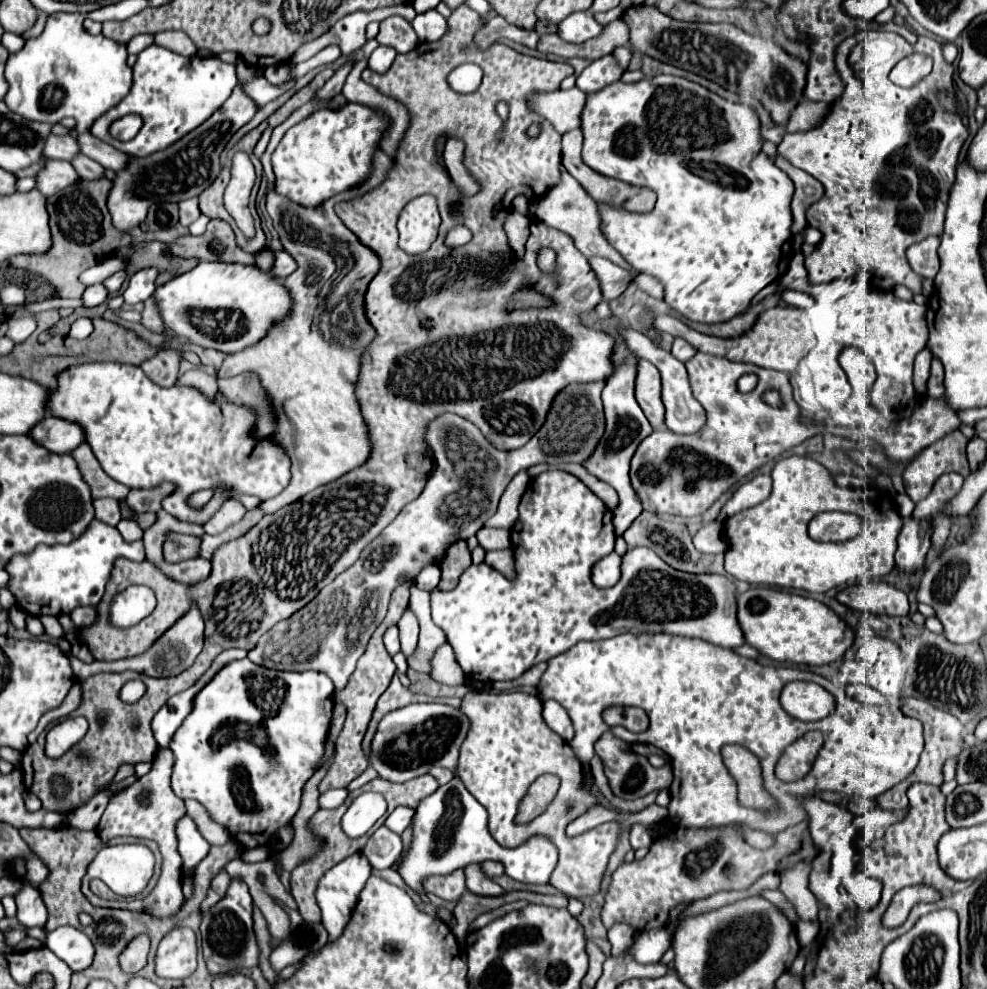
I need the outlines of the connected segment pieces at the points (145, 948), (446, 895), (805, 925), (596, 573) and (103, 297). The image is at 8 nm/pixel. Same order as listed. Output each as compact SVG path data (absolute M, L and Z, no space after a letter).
M139 935L121 953L121 959L119 959L121 969L127 971L127 973L137 973L145 965L147 953L149 953L149 937L147 935Z
M457 869L449 875L429 875L423 883L427 893L433 893L447 901L457 901L465 891L465 869Z
M819 920L813 922L801 921L796 926L796 936L801 947L807 946L817 937L820 931L820 924Z
M611 553L607 557L603 557L595 567L593 567L593 575L591 575L593 583L597 587L613 587L617 583L617 579L621 579L621 557L617 553Z
M91 285L85 289L83 293L83 301L85 301L85 307L95 307L95 305L101 305L105 303L109 297L109 291L105 285Z

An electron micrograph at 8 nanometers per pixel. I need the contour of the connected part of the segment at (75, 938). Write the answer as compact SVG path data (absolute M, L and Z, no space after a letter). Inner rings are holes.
M59 927L55 931L45 931L43 945L51 949L59 959L63 959L73 971L85 969L91 965L93 945L89 937L73 927Z

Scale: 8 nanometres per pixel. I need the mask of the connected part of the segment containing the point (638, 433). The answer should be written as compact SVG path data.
M625 359L621 363L621 367L617 367L617 371L613 373L613 377L609 377L605 381L605 389L603 389L603 405L605 405L605 417L607 417L607 431L601 439L601 443L597 445L595 453L589 457L587 463L583 463L583 467L599 477L601 481L609 483L611 487L615 487L615 491L619 493L619 505L613 511L613 525L615 525L615 533L623 533L643 511L641 503L635 497L635 491L629 483L629 463L631 457L635 453L635 449L639 447L639 443L651 435L651 425L647 421L647 417L643 415L641 407L635 401L633 395L633 381L635 381L635 359Z

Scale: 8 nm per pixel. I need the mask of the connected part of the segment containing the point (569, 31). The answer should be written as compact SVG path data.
M579 11L569 15L561 25L559 25L559 37L569 41L569 43L581 43L583 39L591 39L599 35L603 27L593 19L591 11Z

